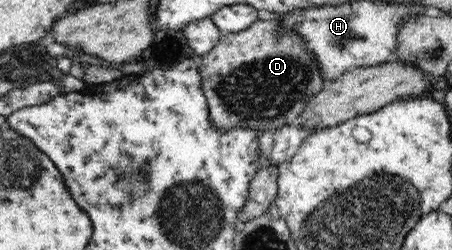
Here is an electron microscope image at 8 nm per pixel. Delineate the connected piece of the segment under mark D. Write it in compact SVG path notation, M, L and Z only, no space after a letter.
M258 20L243 32L222 34L220 42L197 61L209 123L220 132L247 128L263 134L296 123L308 102L324 88L311 54L296 35L280 35L278 21Z

